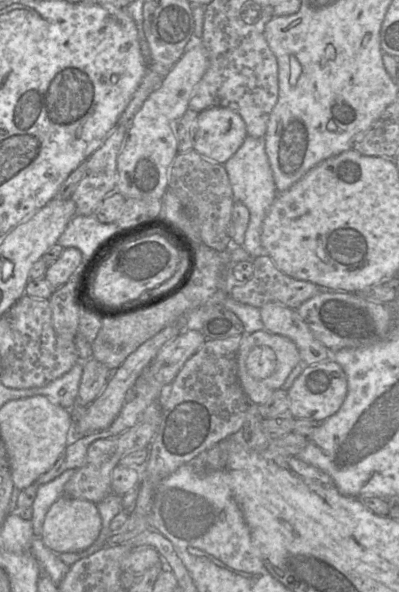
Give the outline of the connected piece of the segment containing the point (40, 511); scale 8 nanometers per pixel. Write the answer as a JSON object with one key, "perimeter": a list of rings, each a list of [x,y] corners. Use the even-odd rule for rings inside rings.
{"perimeter":[[[68,469],[57,478],[37,488],[36,497],[31,506],[33,515],[30,520],[35,536],[40,537],[49,508],[57,499],[64,495],[64,485],[75,471],[76,469]]]}

